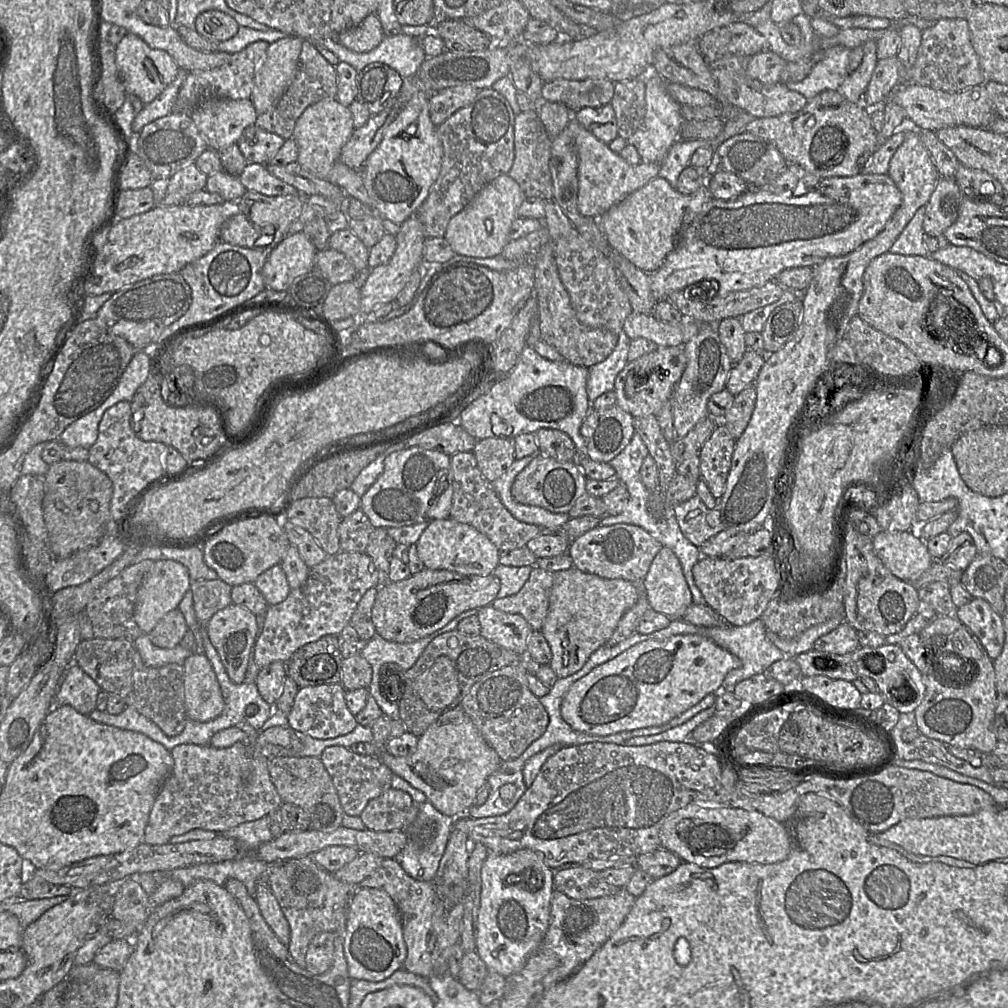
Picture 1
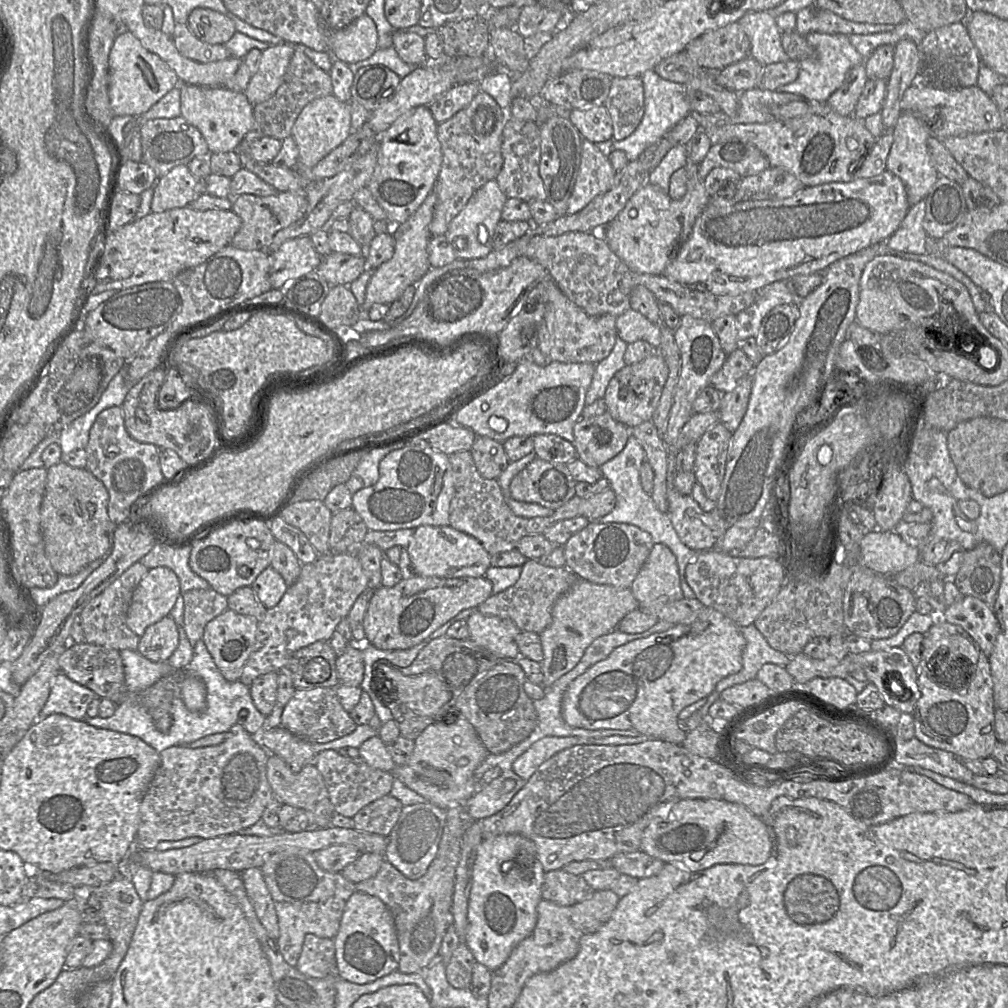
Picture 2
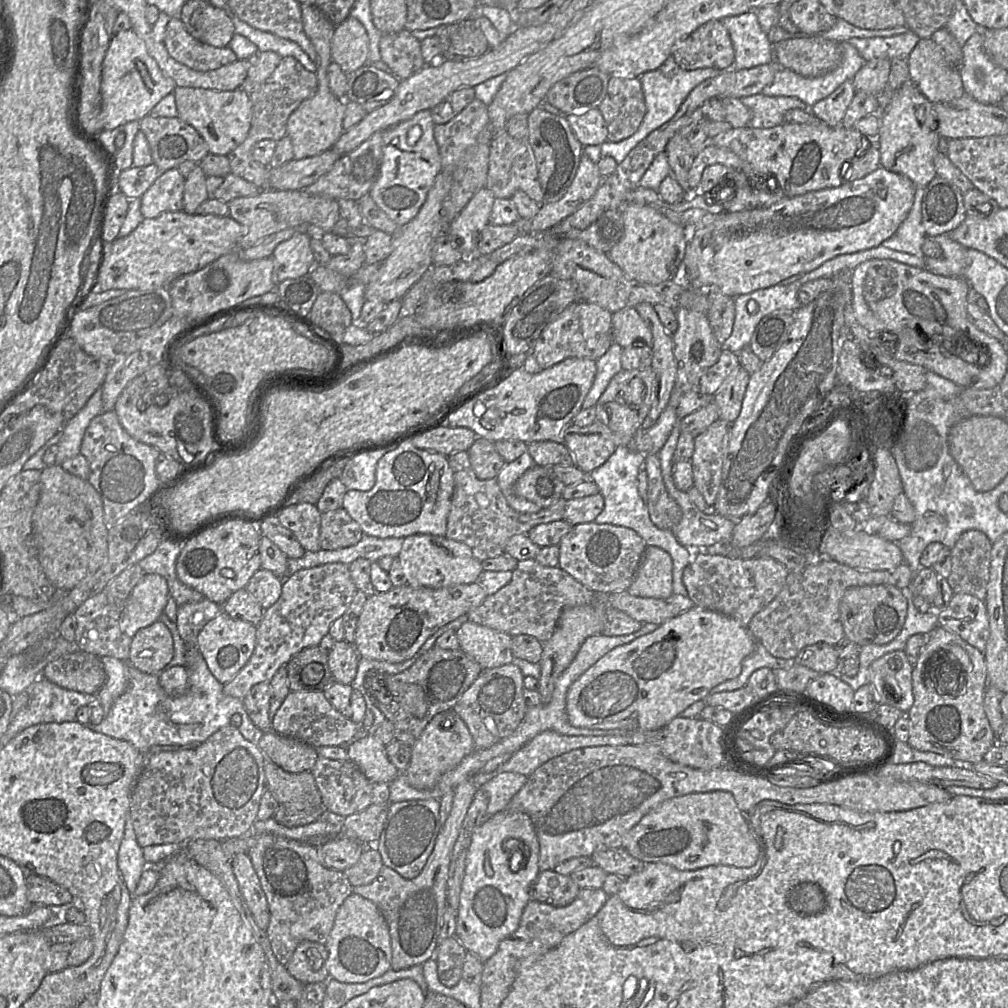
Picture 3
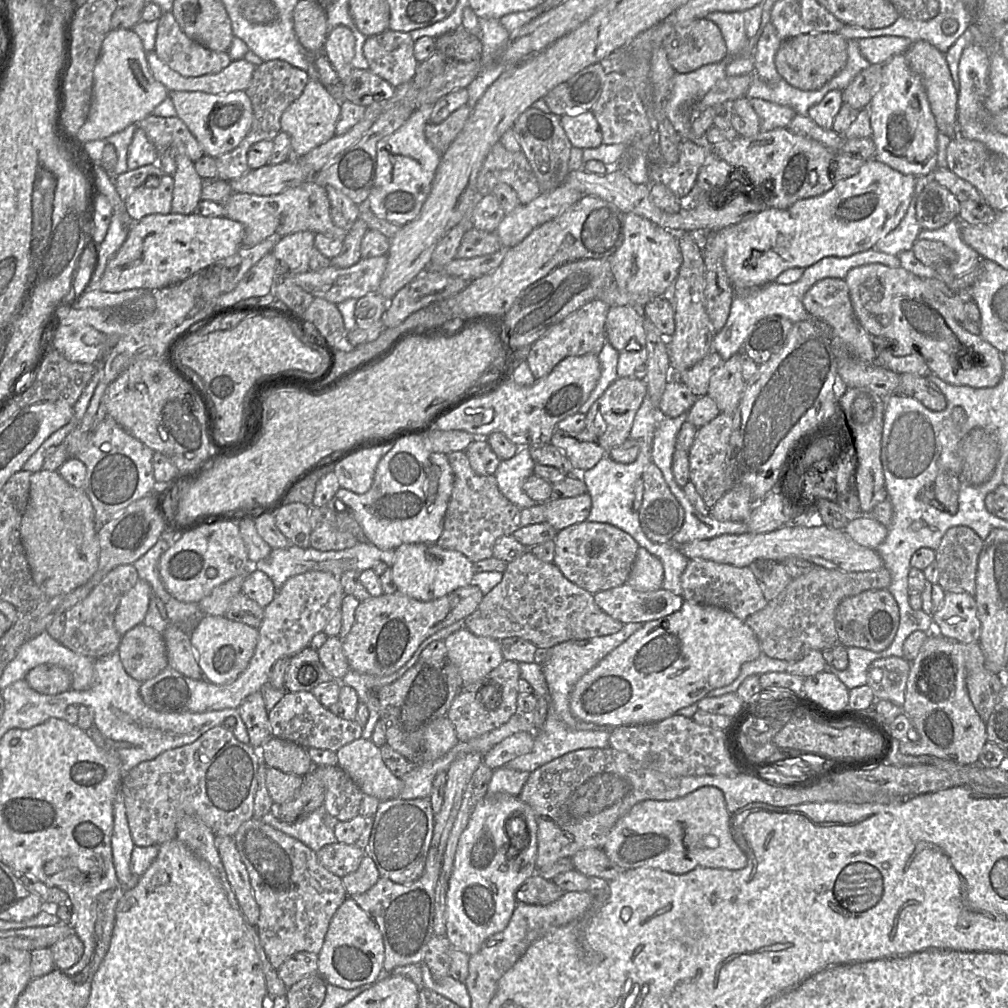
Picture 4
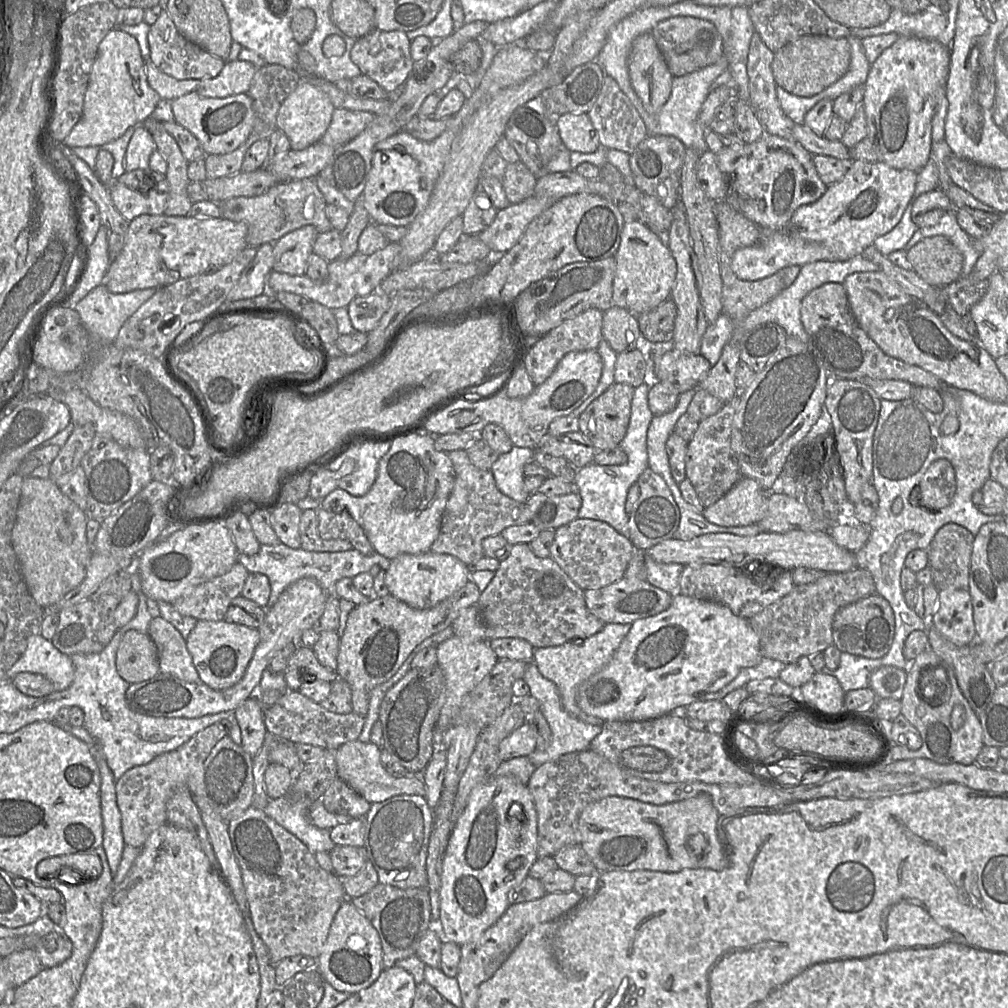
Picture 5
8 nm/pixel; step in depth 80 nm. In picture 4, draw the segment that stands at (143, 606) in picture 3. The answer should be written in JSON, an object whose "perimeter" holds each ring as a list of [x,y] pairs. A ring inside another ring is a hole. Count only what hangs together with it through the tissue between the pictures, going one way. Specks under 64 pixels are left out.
{"perimeter":[[[139,579],[122,597],[115,614],[115,628],[121,636],[143,623],[151,598],[152,588],[143,579]]]}

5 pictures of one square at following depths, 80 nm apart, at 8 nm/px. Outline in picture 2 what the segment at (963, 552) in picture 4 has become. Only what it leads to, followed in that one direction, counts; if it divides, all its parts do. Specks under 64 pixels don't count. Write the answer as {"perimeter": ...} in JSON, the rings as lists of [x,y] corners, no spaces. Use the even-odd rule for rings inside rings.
{"perimeter":[[[986,542],[964,551],[959,571],[952,579],[963,595],[976,597],[993,608],[1001,583],[1000,552]]]}

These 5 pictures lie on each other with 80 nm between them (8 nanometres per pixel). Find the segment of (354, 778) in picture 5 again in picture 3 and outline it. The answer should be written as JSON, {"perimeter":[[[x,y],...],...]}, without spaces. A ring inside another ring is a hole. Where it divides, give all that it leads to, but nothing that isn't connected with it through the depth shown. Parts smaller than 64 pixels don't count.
{"perimeter":[[[368,735],[346,748],[348,760],[354,762],[371,781],[391,783],[399,771],[389,761],[385,746],[374,735]]]}

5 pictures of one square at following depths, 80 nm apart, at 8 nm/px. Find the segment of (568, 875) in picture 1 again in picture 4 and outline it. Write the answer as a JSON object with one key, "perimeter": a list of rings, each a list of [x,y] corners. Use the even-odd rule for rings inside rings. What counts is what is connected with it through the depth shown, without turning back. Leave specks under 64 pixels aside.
{"perimeter":[[[537,873],[529,877],[516,891],[518,902],[547,905],[558,900],[562,891],[552,880],[547,880]]]}

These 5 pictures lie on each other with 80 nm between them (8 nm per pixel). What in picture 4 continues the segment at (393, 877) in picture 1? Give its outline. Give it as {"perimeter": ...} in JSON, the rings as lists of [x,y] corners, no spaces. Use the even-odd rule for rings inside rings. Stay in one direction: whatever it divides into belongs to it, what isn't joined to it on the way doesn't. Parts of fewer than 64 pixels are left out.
{"perimeter":[[[468,753],[455,759],[446,771],[444,800],[441,810],[434,815],[434,832],[423,874],[410,884],[398,884],[388,878],[378,881],[366,892],[351,896],[374,920],[379,928],[385,948],[384,971],[408,964],[421,964],[429,940],[435,934],[435,888],[439,879],[448,838],[461,806],[465,788],[482,762],[483,755]]]}

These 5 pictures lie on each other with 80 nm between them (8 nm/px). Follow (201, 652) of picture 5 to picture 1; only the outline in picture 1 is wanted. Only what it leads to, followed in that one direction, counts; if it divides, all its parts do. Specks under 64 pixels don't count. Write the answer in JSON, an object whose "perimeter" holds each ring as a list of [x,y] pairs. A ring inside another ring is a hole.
{"perimeter":[[[231,603],[209,620],[207,631],[230,679],[236,684],[245,682],[251,652],[259,635],[257,616],[246,607]]]}

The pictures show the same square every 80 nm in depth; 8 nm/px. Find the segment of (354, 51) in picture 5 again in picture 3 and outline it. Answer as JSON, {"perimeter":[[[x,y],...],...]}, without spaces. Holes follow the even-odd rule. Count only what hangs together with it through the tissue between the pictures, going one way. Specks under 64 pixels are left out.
{"perimeter":[[[409,30],[383,34],[379,41],[380,60],[399,80],[406,79],[426,64],[420,41]]]}

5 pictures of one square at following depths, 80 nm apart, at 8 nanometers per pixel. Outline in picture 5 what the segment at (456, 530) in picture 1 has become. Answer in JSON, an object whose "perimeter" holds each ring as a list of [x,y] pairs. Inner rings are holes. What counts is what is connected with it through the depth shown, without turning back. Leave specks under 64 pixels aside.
{"perimeter":[[[428,551],[423,554],[400,554],[391,560],[386,571],[385,585],[389,595],[404,602],[414,609],[428,609],[463,588],[471,575],[468,567],[458,558],[449,554]]]}

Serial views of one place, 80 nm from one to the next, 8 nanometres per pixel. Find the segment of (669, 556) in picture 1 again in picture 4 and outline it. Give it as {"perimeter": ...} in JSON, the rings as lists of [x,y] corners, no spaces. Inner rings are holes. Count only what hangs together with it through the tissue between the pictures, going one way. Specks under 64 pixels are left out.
{"perimeter":[[[639,548],[627,583],[635,590],[648,592],[662,588],[664,570],[659,558]]]}

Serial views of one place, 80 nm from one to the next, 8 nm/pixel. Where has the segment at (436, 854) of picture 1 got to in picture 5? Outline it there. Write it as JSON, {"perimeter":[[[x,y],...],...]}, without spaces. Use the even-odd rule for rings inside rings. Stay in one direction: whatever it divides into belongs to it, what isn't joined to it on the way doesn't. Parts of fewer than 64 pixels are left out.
{"perimeter":[[[399,795],[371,804],[364,817],[364,847],[378,874],[378,883],[400,889],[427,888],[426,859],[434,811],[426,798]]]}

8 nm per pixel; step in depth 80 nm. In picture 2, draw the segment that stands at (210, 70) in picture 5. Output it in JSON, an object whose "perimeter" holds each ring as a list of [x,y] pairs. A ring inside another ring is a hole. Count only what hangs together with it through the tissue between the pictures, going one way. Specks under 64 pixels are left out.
{"perimeter":[[[176,23],[171,36],[177,50],[191,60],[208,63],[231,57],[225,45],[201,41],[186,24]]]}

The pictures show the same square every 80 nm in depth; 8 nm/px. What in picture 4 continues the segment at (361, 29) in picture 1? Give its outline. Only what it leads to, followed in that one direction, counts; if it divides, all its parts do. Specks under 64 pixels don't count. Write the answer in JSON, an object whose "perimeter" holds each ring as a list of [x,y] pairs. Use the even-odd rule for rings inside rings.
{"perimeter":[[[337,26],[331,29],[326,37],[323,53],[331,62],[340,80],[345,81],[354,70],[351,62],[355,55],[355,36],[350,28]]]}

